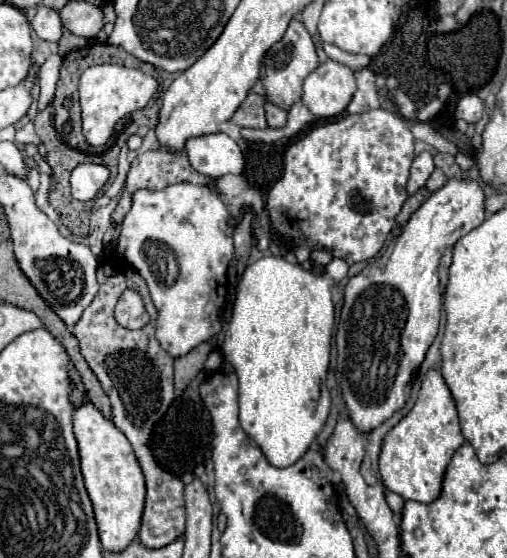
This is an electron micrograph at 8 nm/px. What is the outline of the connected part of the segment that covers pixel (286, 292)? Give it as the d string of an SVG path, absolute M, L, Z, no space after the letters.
M263 256L249 264L239 278L237 298L233 304L233 318L224 335L223 358L235 368L239 378L239 422L249 438L263 450L269 464L285 468L295 464L321 432L325 418L317 418L317 400L321 382L329 368L331 330L333 330L333 282L341 282L347 274L347 262L333 258L323 274L303 270L281 256Z

